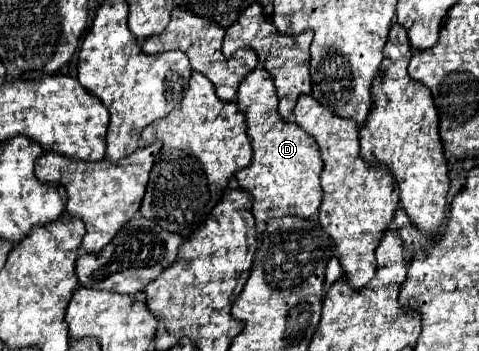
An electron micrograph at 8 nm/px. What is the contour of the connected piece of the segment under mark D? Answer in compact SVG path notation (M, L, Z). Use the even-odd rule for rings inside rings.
M256 67L240 83L236 103L246 117L246 133L254 151L252 165L238 171L236 181L242 191L248 191L254 197L254 219L258 223L266 223L272 219L272 215L286 213L302 219L314 219L322 201L322 187L318 179L322 171L322 159L316 141L296 123L284 121L278 115L276 89L270 81L270 75L262 67Z

